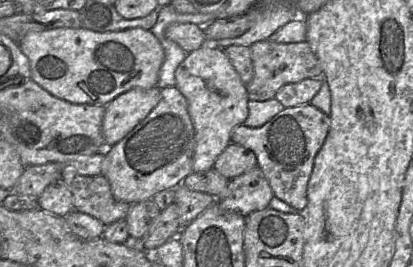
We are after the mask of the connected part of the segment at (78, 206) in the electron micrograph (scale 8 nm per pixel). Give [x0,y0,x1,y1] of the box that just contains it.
[61,165,132,226]

